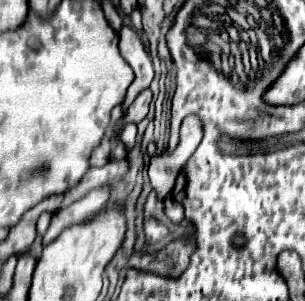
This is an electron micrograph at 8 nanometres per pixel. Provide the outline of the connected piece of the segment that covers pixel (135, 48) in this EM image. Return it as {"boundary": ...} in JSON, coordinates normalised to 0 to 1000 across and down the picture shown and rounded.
{"boundary":[[[400,86],[387,159],[393,159],[400,193],[413,193],[413,206],[439,233],[439,266],[420,286],[413,326],[400,339],[400,365],[413,379],[413,359],[439,339],[439,326],[452,319],[452,306],[492,286],[492,272],[505,259],[505,233],[498,233],[498,199],[492,199],[485,173],[479,173],[479,159],[466,146],[459,113],[446,100],[433,100],[426,86]]]}

